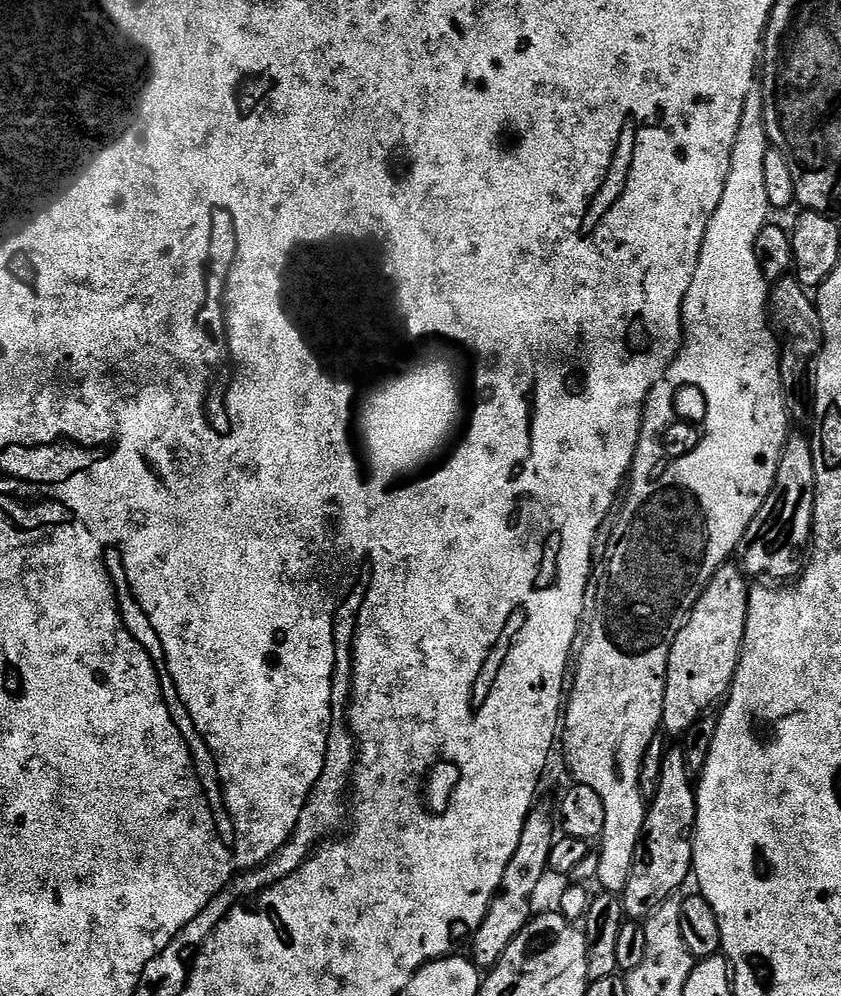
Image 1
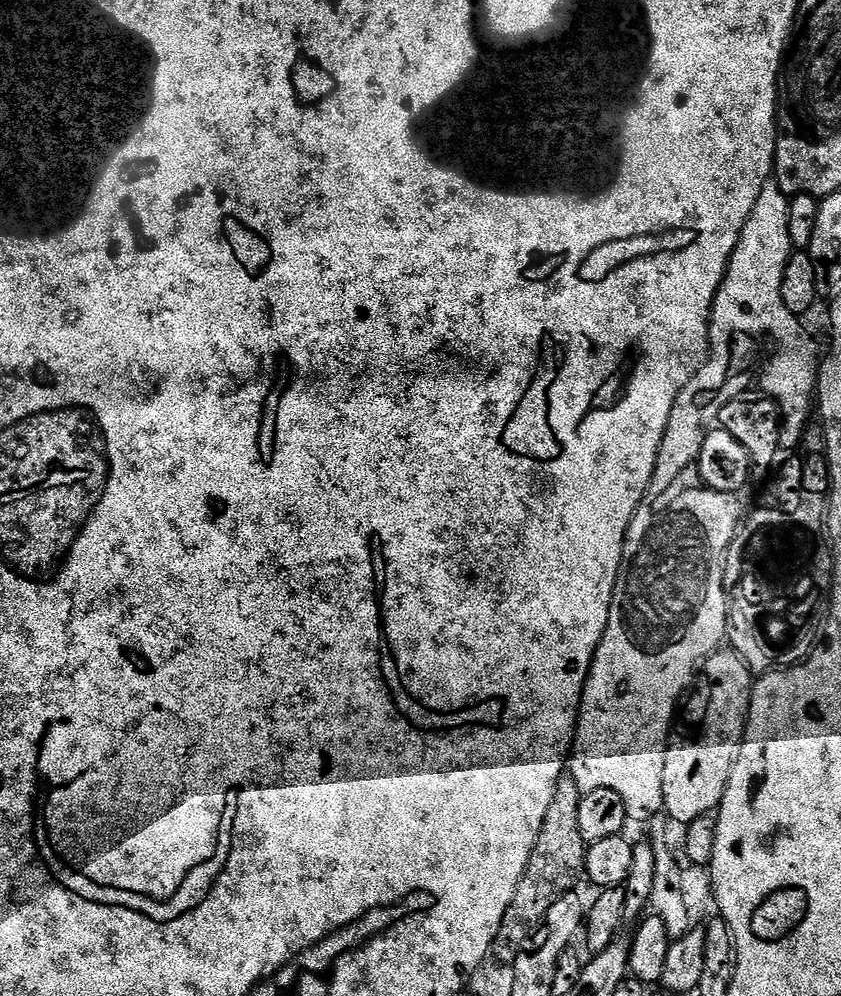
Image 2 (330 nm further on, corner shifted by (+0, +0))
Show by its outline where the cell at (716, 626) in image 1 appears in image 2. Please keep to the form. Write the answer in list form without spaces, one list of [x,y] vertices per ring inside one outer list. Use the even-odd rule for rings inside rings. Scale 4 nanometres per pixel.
[[[735,650],[724,651],[713,652],[704,661],[702,678],[694,684],[697,700],[692,704],[692,713],[684,721],[679,721],[678,727],[668,738],[664,812],[672,815],[681,826],[713,815],[719,809],[736,759],[740,757],[740,745],[745,741],[744,730],[748,727],[754,673]]]

